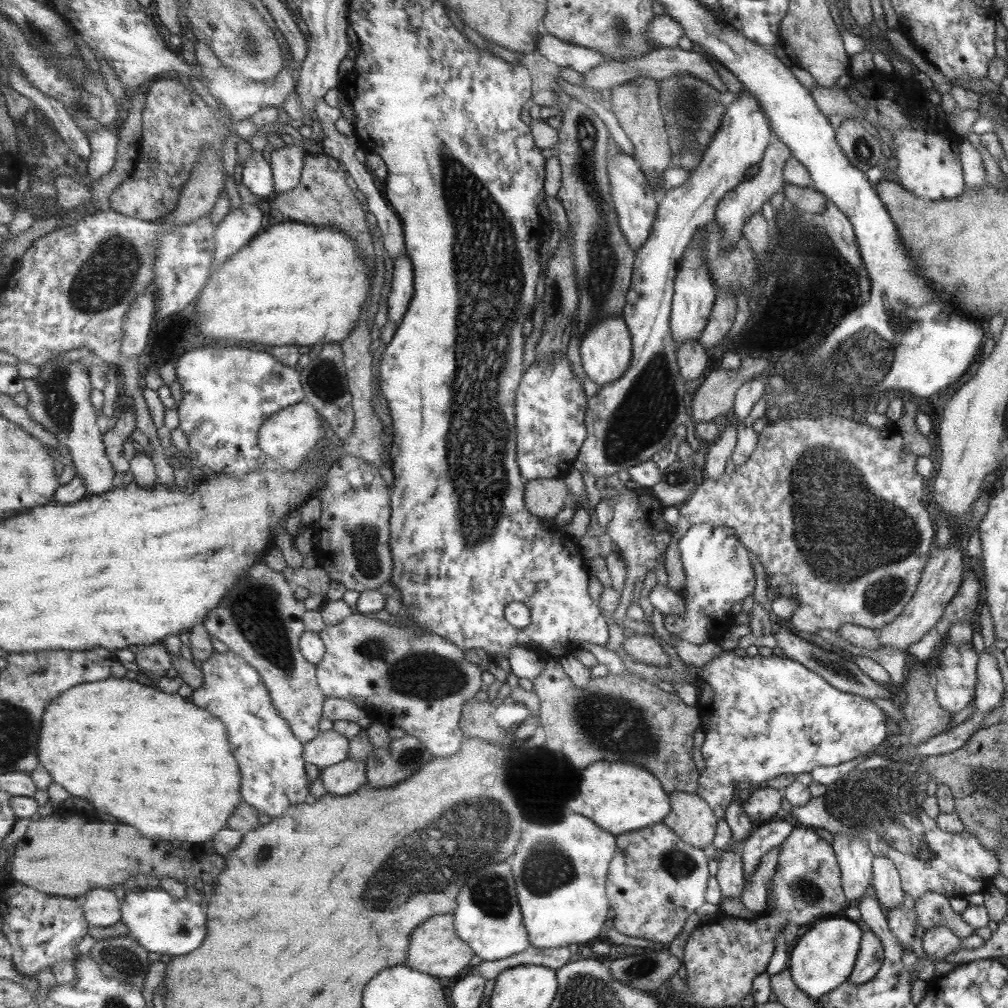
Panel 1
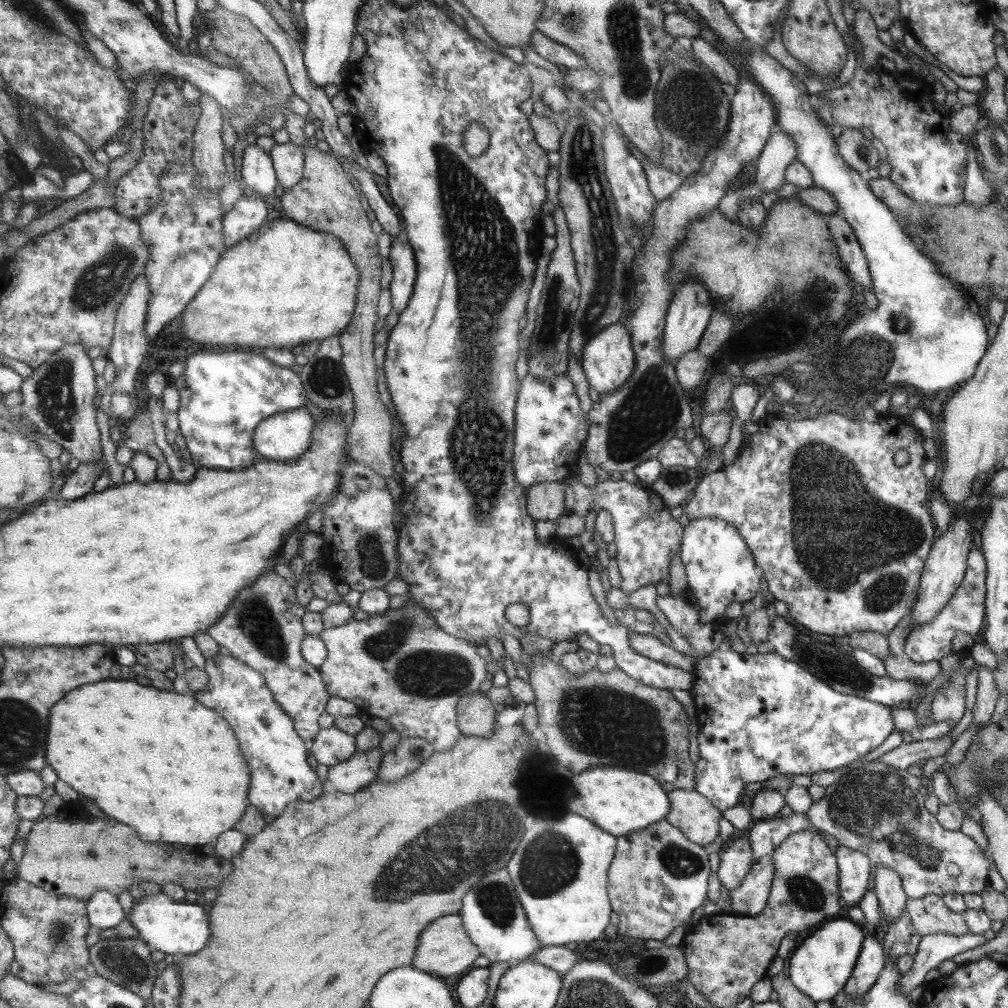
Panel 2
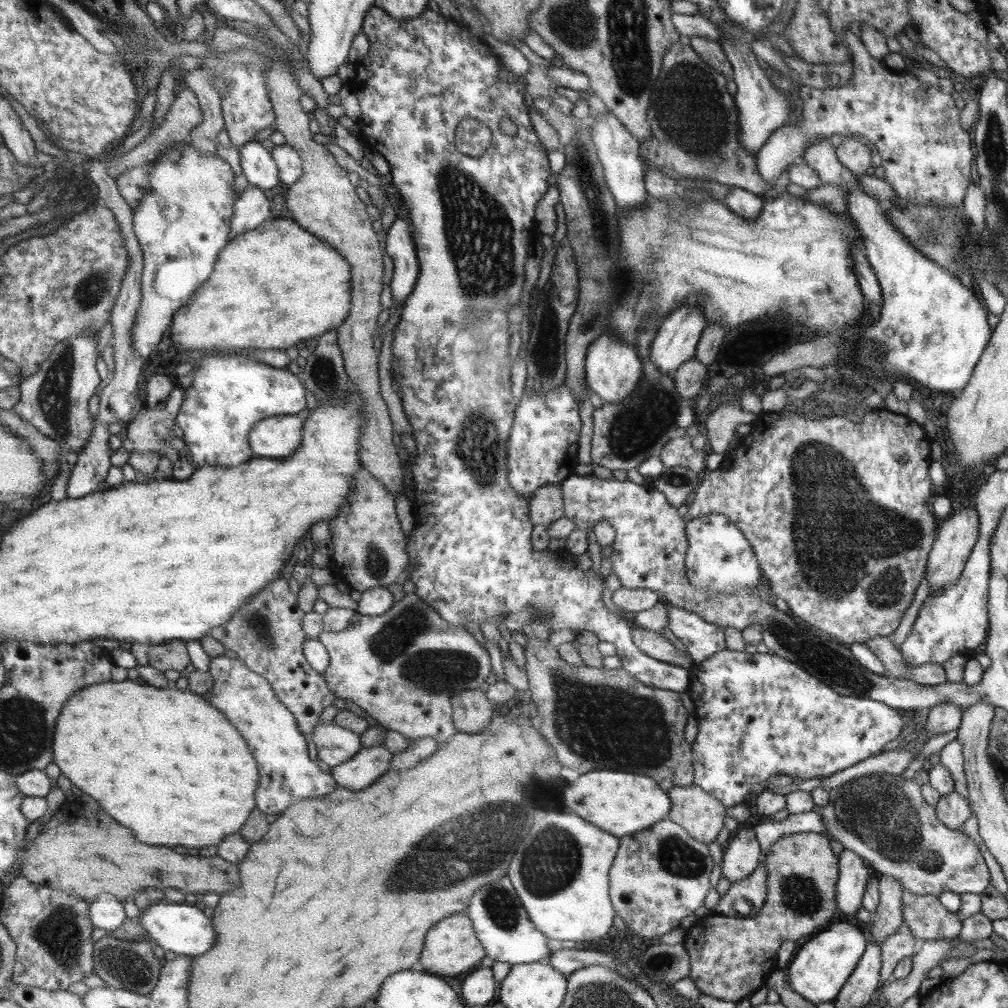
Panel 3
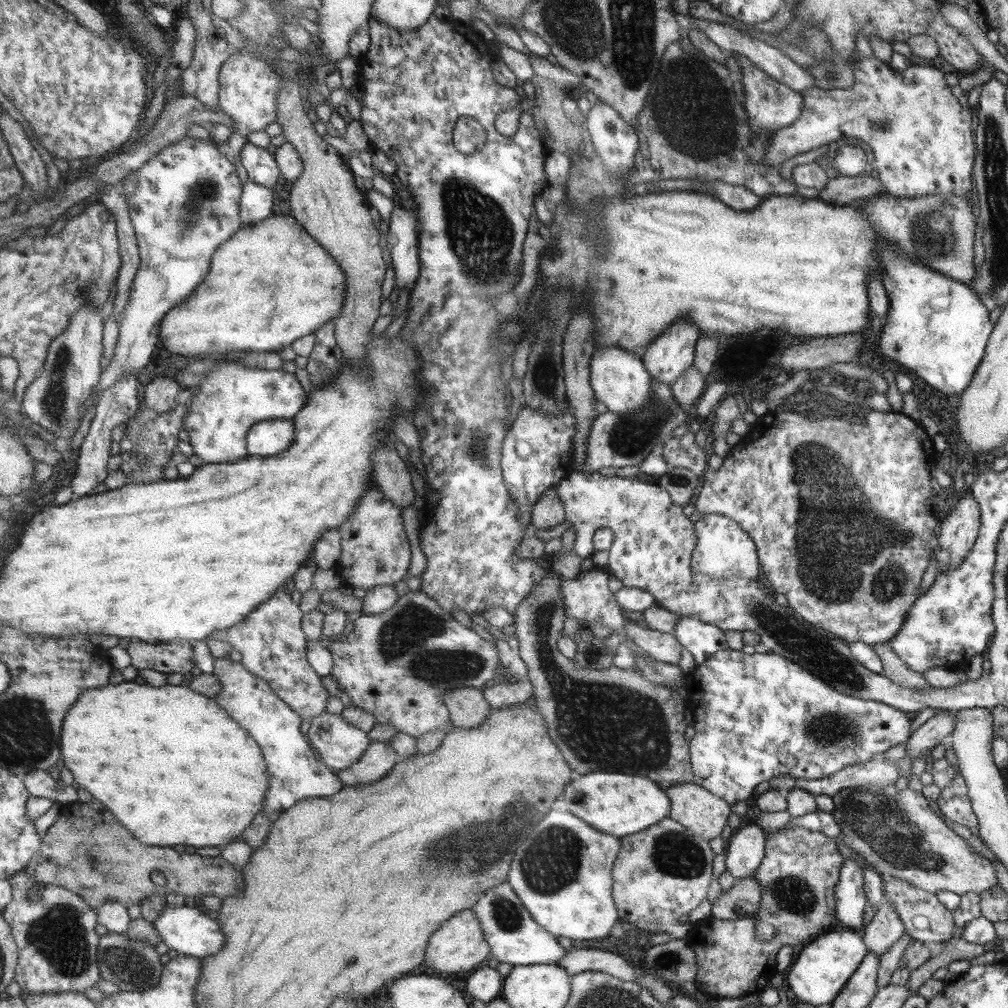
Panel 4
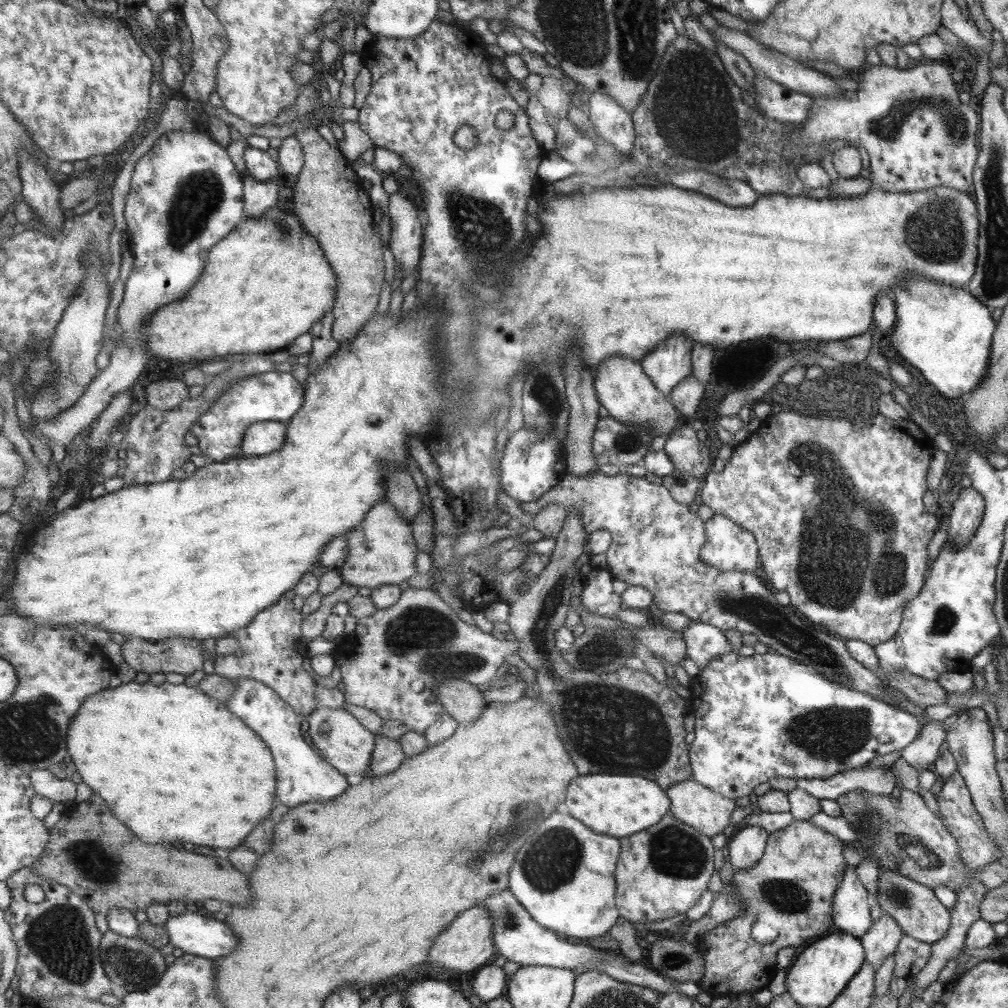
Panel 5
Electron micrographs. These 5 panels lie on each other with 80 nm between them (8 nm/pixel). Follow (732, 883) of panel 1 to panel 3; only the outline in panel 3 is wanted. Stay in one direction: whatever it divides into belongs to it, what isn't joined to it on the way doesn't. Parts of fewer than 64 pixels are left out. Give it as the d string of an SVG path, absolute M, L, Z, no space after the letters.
M745 828L733 833L720 863L721 876L730 883L745 878L761 860L761 851L753 830Z

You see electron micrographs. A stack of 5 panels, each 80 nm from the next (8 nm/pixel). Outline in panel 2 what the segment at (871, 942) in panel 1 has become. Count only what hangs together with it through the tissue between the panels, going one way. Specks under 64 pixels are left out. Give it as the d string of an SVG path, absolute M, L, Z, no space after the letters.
M873 932L863 939L862 950L859 951L858 962L846 986L843 988L848 997L860 997L872 986L885 966L885 954L882 951L882 943Z

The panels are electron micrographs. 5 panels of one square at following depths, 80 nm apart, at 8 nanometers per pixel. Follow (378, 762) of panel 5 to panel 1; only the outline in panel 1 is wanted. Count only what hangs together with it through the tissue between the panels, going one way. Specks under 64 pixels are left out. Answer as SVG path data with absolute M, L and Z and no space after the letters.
M347 758L342 763L322 769L321 774L326 793L338 796L355 794L367 785L365 760Z

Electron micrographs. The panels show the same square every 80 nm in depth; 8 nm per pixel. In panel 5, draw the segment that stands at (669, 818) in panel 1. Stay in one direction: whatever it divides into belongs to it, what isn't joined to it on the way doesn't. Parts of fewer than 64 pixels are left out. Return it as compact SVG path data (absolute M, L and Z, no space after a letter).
M693 779L673 784L665 792L666 796L670 798L669 812L671 812L671 815L676 820L682 821L683 824L690 825L691 828L698 830L703 836L712 837L715 834L721 834L721 830L724 830L725 826L729 824L729 814L735 810L734 800L703 787Z

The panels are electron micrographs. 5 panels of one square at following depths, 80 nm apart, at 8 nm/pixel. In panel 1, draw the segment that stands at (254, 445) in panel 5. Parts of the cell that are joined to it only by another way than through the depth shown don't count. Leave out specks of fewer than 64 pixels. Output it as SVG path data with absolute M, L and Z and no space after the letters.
M306 400L276 412L263 423L259 431L259 446L269 455L272 464L288 470L303 467L311 450L324 436L319 414L315 405Z

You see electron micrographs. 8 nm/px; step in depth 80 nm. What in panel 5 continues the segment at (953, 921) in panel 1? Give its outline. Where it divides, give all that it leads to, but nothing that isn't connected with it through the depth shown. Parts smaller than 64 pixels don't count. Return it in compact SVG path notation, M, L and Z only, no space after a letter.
M881 869L876 894L870 897L870 902L879 904L881 914L891 916L905 935L919 942L931 945L945 937L949 929L949 911L935 898L932 889L921 886L896 872Z

